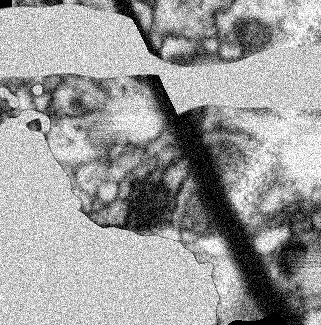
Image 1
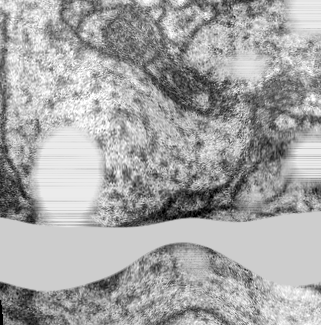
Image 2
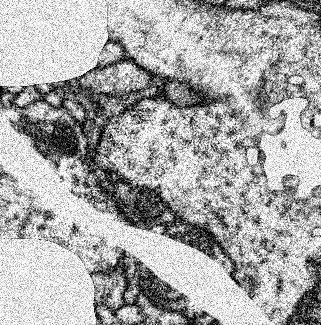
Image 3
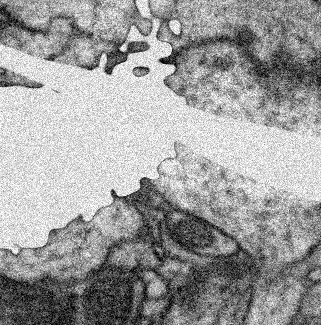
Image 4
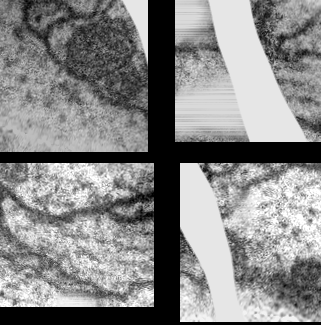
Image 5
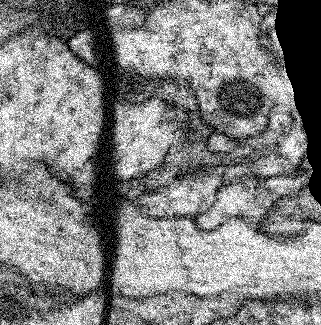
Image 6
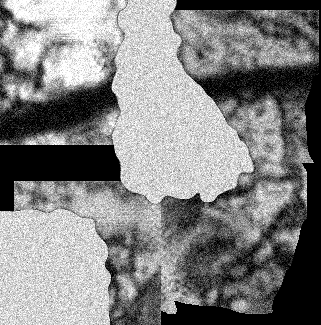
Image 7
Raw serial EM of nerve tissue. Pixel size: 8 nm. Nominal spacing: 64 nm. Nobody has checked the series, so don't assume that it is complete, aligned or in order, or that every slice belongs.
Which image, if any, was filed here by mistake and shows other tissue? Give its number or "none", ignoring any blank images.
1

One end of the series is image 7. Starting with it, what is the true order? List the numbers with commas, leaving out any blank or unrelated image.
7, 6, 4, 3, 2, 5

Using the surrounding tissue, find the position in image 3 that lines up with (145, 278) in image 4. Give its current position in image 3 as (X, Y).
(104, 319)

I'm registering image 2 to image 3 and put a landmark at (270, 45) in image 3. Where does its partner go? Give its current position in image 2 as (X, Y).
(117, 312)

